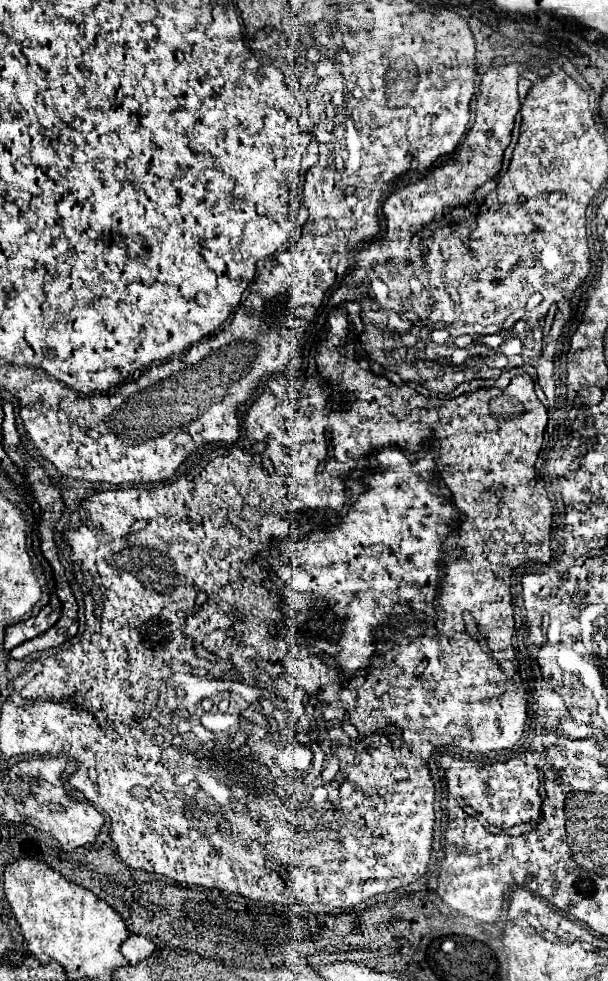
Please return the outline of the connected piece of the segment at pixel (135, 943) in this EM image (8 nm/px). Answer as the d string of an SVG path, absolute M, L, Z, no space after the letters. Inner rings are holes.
M130 932L128 940L122 944L122 954L128 960L128 964L140 964L140 960L150 958L156 952L156 944L152 944L152 940L146 940L144 936L136 936Z

